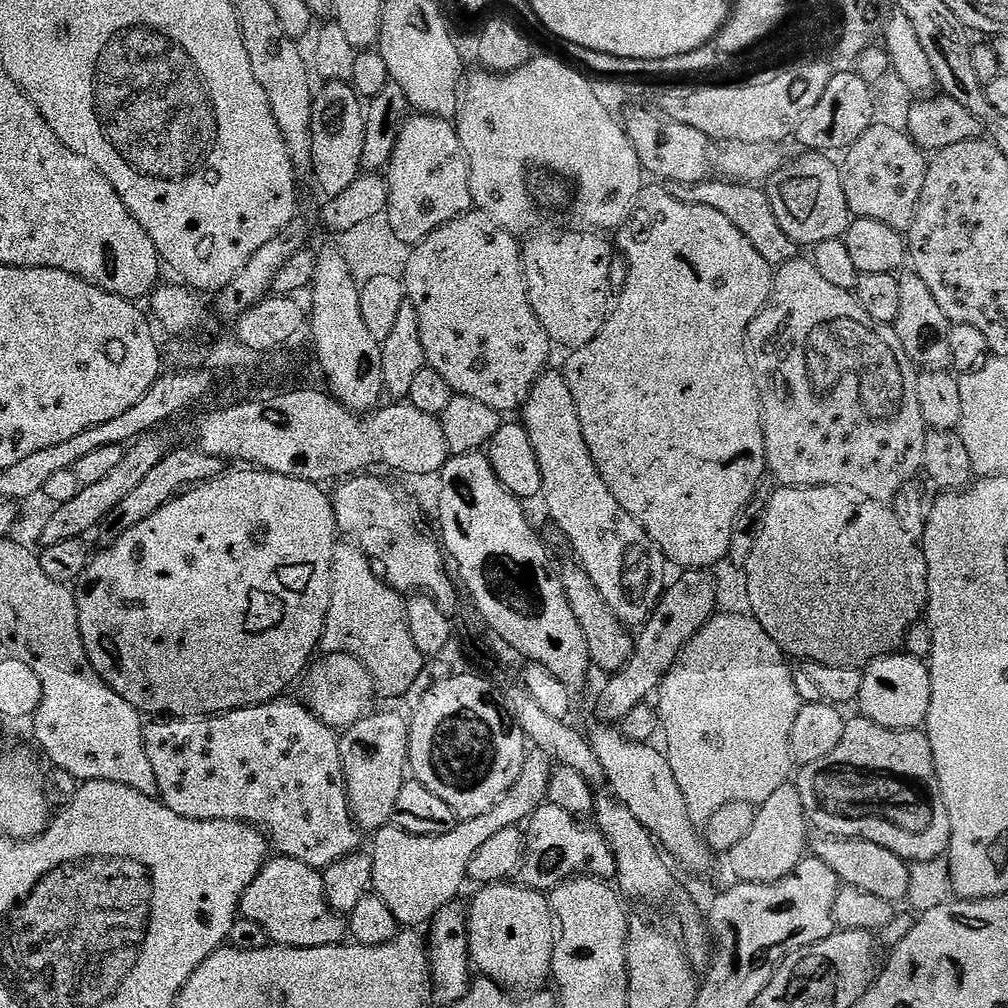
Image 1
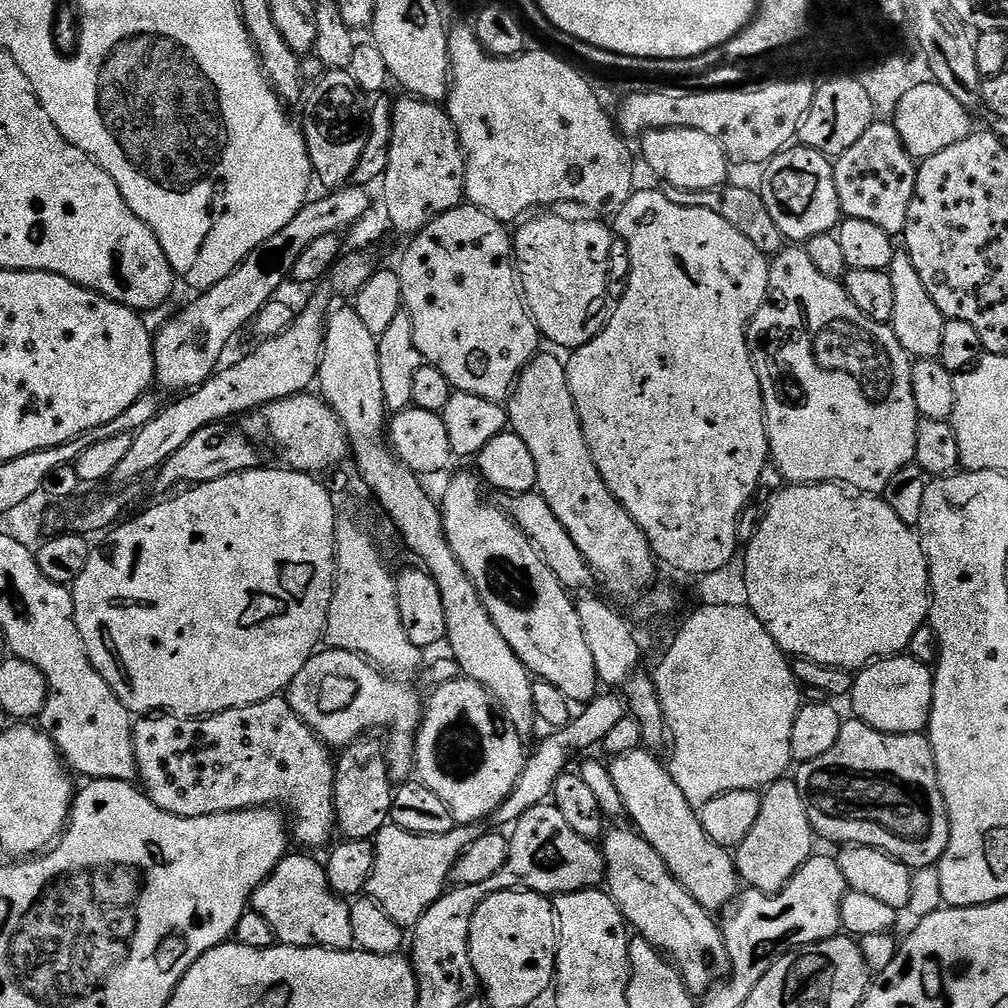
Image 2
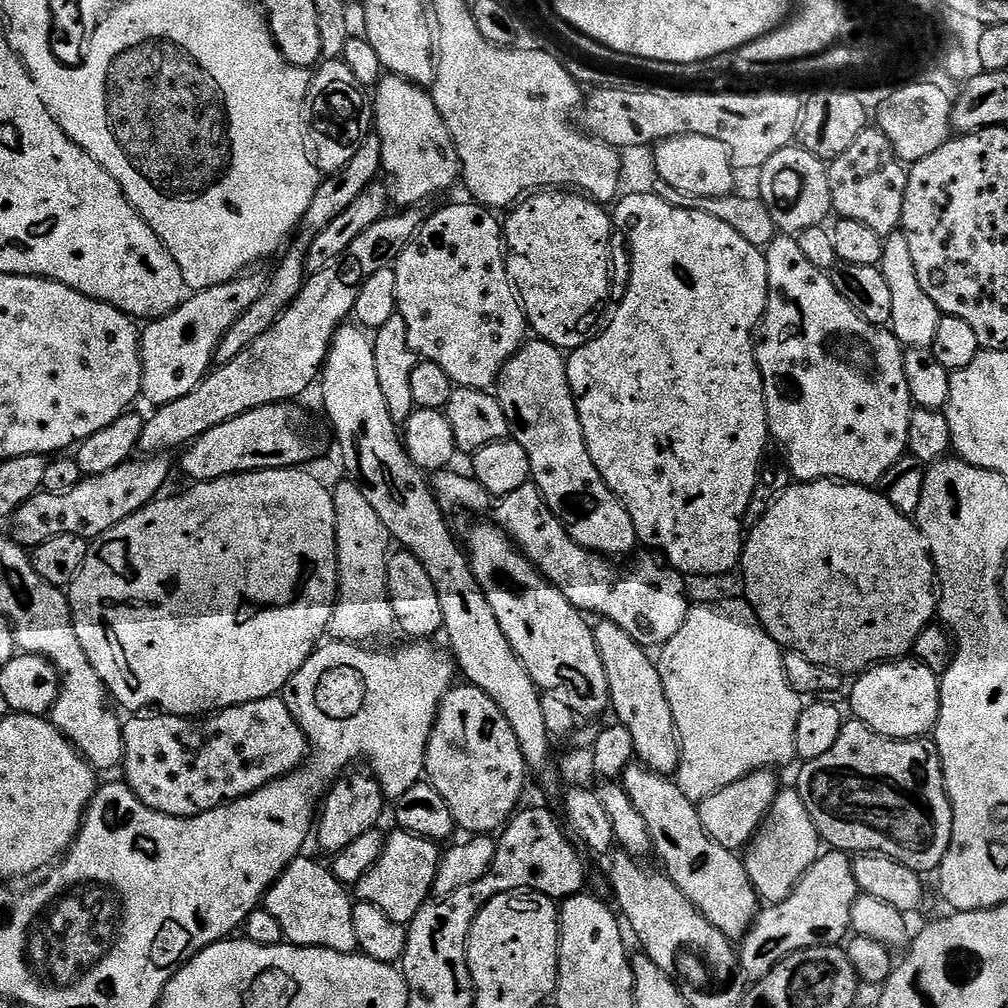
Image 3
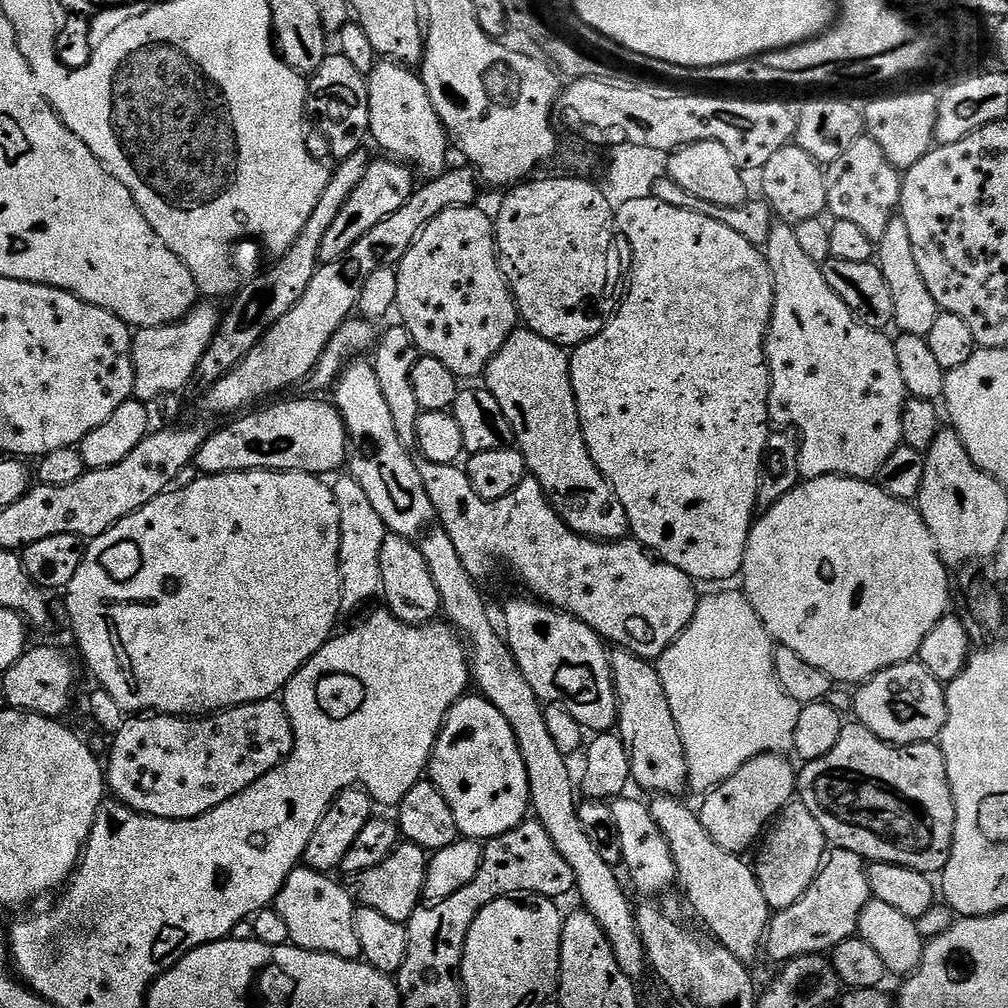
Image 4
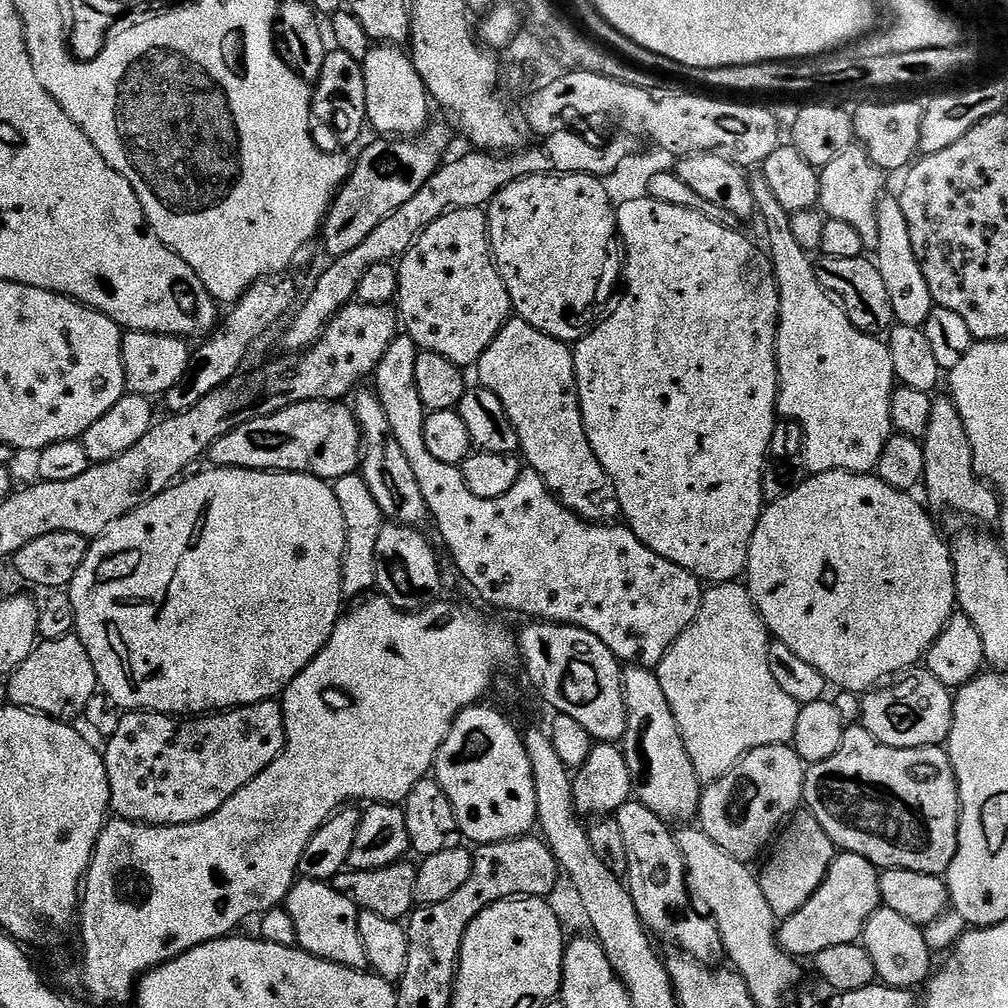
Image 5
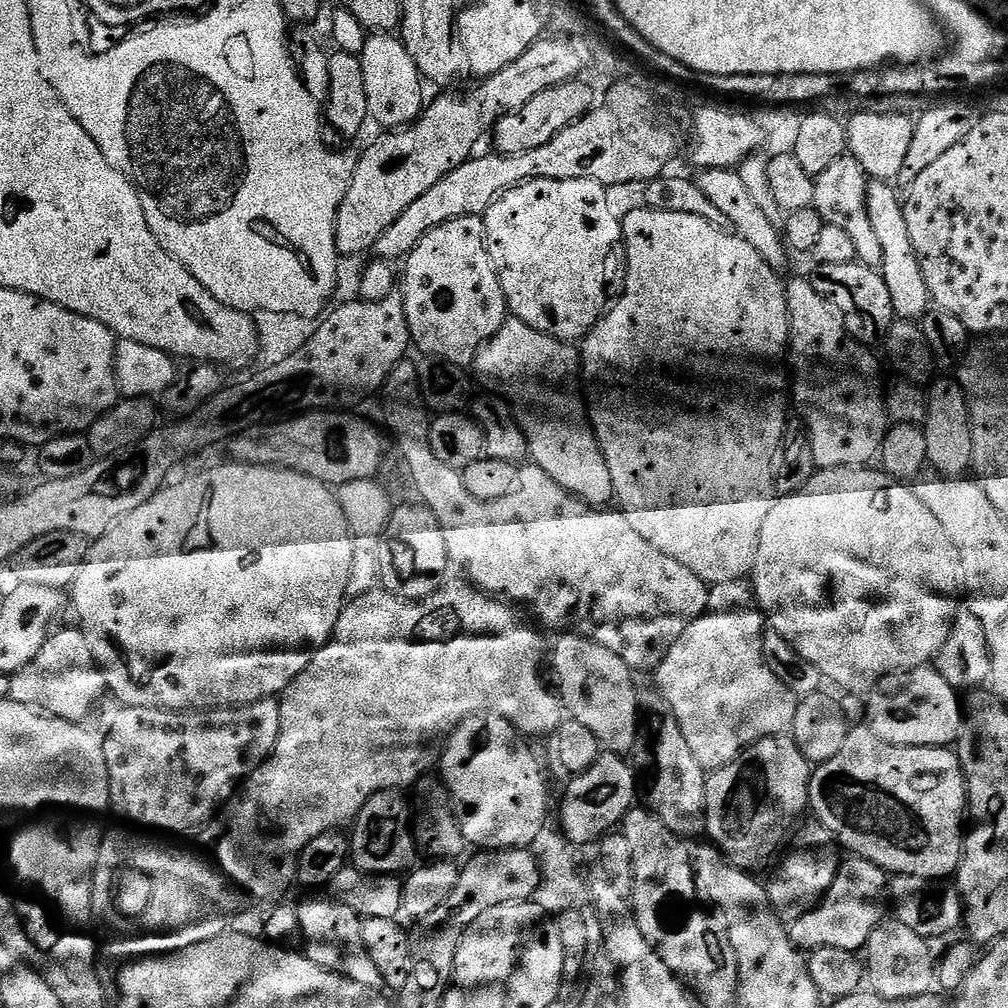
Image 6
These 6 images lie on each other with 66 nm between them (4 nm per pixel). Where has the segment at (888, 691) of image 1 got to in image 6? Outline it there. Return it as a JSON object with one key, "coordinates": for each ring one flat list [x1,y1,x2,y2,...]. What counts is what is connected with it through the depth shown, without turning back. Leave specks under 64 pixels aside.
{"coordinates":[[925,666,916,669,907,677,908,685,893,696,880,696,867,705,867,727,873,734,894,746,926,746,946,748,955,745,966,719,960,713,960,700,957,689,942,678,935,667]]}

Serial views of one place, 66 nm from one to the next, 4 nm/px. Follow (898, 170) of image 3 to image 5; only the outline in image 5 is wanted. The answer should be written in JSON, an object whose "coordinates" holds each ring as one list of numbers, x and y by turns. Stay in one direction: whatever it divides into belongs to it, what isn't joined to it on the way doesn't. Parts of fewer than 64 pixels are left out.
{"coordinates":[[854,142,846,150,842,150,842,154,838,154,838,158,826,162,826,166,819,169,820,173,820,198,818,201,819,211,823,212,829,220,837,220,838,222,847,222,852,229,862,237,865,249,875,250,878,246,878,202,880,197,885,195,884,188,885,173,874,164,868,157,868,149]]}

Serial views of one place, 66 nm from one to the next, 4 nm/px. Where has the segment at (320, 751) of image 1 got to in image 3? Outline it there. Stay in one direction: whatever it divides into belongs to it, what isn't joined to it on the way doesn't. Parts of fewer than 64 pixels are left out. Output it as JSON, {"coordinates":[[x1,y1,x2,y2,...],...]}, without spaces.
{"coordinates":[[280,696,262,698,258,702,246,702,233,708,226,708,223,712,209,715,207,718,189,718,186,716,170,716,167,714,136,714,133,720,125,719,124,725,124,763,122,765,123,783,138,799,156,812,161,812,167,816,197,816,203,812,214,810,223,804,229,804,232,800,241,800,244,796,254,794,262,786,266,786,275,780,281,780,295,772,307,761,310,755,308,739,304,736,304,731,298,726,294,714,286,706,286,702]]}

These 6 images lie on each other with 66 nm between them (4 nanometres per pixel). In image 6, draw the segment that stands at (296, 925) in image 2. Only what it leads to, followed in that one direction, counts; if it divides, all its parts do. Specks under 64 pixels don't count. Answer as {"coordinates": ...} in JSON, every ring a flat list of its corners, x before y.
{"coordinates":[[331,898,323,899,308,900,296,908,302,944,305,944,303,947,310,962,342,974,354,982,362,982,364,986,380,988,382,981,378,969,374,967,370,954,366,954,366,946,362,942,362,918,354,910,350,910,350,906,342,906]]}

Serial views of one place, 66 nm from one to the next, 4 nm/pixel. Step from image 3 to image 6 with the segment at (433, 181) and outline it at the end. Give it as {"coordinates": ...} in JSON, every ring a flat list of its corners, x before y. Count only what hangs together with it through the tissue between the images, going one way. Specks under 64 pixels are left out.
{"coordinates":[[377,31,369,35,364,43,364,49,360,51,360,65,362,66,362,78,366,82,366,98,368,99,368,115,374,121,381,124,381,129,394,130,399,126,411,123,420,115,426,104,426,95,420,89,422,77,414,58,406,50,403,40,399,35]]}

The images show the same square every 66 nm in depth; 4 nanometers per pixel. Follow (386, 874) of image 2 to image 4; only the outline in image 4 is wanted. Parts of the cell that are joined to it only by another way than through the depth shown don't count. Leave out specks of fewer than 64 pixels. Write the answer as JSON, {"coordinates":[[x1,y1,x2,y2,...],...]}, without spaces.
{"coordinates":[[401,842,378,866,370,866,370,870,355,873,356,888,354,899,361,908,378,910,393,922,407,924,414,914,414,910,421,907,424,900,424,887,426,886,426,870,428,869,429,853,417,846]]}

